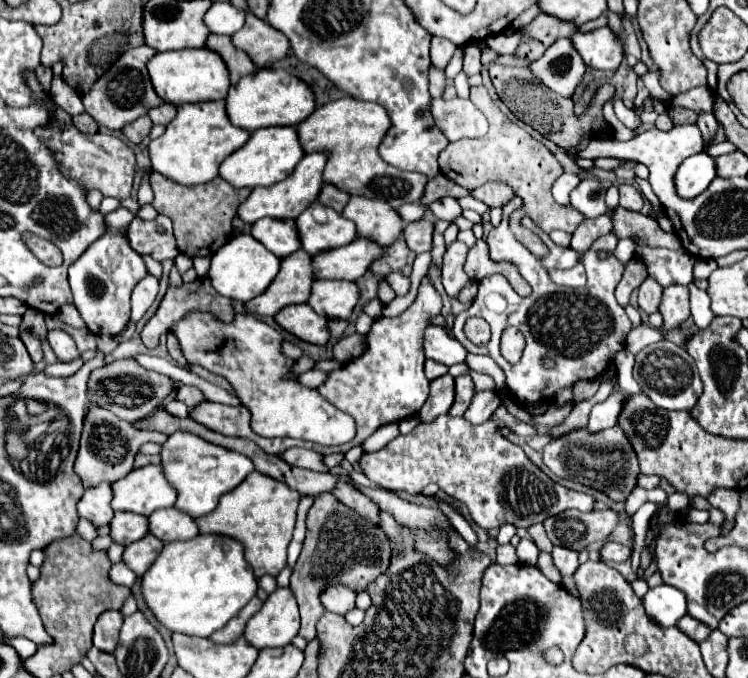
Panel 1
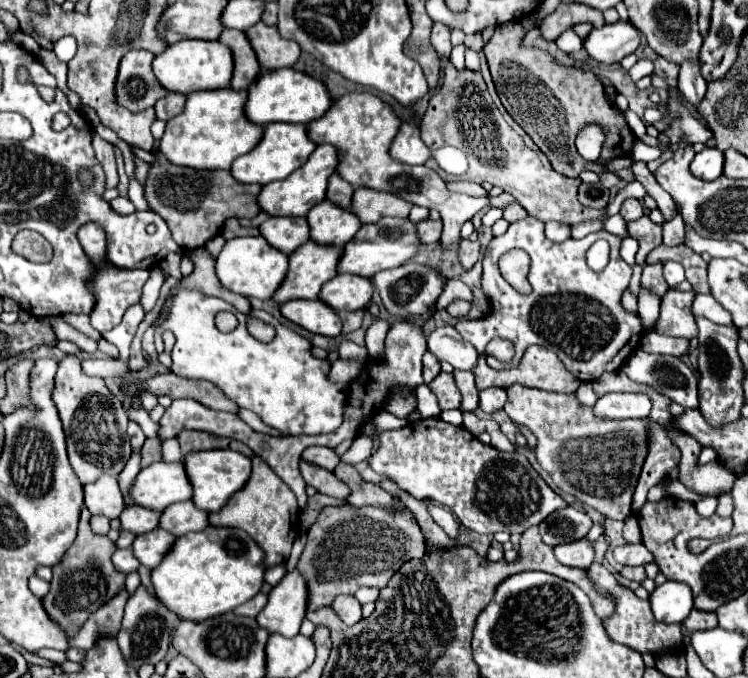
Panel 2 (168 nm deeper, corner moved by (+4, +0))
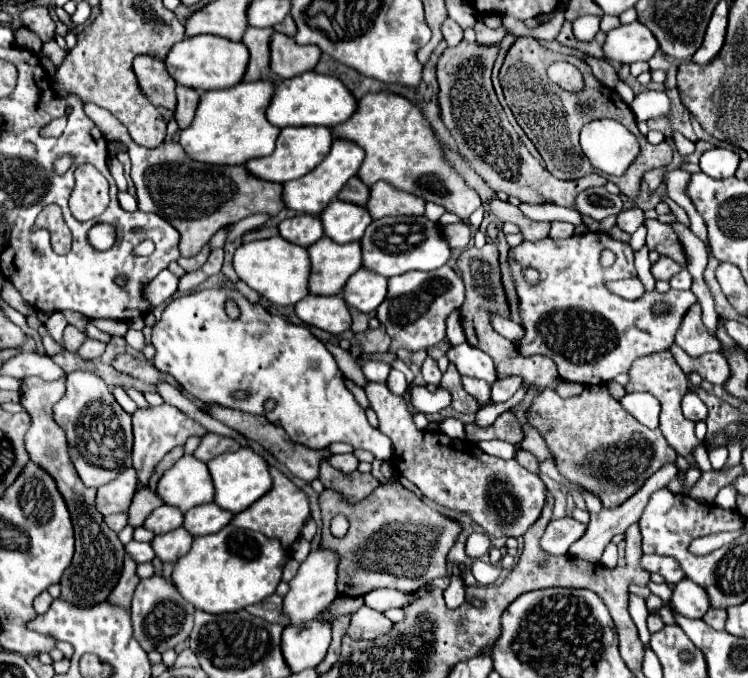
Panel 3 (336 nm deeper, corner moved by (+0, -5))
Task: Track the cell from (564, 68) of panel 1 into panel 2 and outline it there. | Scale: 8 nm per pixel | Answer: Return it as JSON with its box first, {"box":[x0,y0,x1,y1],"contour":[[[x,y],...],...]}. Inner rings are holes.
{"box":[556,29,582,53],"contour":[[[568,29],[556,39],[556,45],[562,53],[578,53],[582,49],[582,39],[572,29]]]}

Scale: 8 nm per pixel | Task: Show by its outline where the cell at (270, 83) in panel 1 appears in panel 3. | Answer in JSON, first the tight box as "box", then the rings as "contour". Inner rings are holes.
{"box":[268,72,358,128],"contour":[[[304,72],[290,80],[276,82],[276,92],[268,106],[268,120],[278,128],[284,128],[284,126],[328,126],[328,128],[334,128],[334,126],[346,122],[356,112],[356,108],[358,108],[358,100],[336,76]]]}

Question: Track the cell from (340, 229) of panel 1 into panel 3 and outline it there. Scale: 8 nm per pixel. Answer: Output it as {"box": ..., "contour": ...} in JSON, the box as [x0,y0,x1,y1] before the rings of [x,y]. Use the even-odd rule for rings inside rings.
{"box":[320,200,372,244],"contour":[[[332,200],[320,218],[324,234],[338,244],[360,240],[364,230],[372,222],[372,216],[364,206],[342,200]]]}

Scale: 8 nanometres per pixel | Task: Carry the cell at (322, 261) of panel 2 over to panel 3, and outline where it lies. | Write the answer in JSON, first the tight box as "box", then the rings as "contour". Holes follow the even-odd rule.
{"box":[308,236,362,296],"contour":[[[328,236],[308,248],[312,260],[310,294],[338,296],[348,278],[362,268],[362,248],[356,244],[336,244]]]}

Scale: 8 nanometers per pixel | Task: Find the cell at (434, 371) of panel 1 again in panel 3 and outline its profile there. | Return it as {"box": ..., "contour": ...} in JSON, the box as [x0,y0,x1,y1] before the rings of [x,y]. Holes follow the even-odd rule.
{"box":[422,356,442,386],"contour":[[[428,356],[428,358],[424,360],[424,364],[422,364],[422,376],[424,376],[424,382],[426,382],[426,384],[434,384],[434,386],[440,384],[442,372],[438,370],[436,360],[432,360],[430,356]]]}

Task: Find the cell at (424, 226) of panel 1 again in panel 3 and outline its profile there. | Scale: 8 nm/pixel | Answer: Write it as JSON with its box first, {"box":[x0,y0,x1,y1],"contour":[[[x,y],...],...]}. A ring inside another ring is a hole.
{"box":[442,222,470,250],"contour":[[[458,222],[458,224],[448,224],[442,228],[444,232],[444,238],[448,240],[448,244],[452,248],[458,248],[458,250],[464,250],[470,242],[470,226],[466,222]]]}

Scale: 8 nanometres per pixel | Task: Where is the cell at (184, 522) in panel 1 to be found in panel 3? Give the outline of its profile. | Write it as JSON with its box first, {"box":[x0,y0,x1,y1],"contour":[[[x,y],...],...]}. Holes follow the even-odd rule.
{"box":[184,504,234,536],"contour":[[[202,504],[202,506],[190,508],[184,514],[184,528],[192,536],[214,534],[224,526],[228,526],[232,518],[234,518],[232,512],[224,512],[218,504]]]}

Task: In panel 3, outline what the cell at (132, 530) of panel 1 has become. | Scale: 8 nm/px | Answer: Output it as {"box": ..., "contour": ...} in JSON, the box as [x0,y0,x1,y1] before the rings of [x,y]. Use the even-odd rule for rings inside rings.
{"box":[144,504,184,528],"contour":[[[168,504],[156,508],[144,522],[144,528],[180,528],[184,522],[184,512]]]}

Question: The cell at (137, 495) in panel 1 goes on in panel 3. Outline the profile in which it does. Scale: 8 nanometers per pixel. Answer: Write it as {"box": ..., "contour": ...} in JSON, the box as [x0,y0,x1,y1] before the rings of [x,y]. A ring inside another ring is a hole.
{"box":[158,454,214,508],"contour":[[[184,454],[158,482],[158,496],[176,508],[194,508],[214,500],[212,476],[208,466],[190,454]]]}

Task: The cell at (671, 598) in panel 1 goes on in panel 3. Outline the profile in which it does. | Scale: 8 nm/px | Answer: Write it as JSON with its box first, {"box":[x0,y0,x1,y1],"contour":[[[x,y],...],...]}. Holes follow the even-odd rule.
{"box":[672,578,710,618],"contour":[[[684,578],[674,586],[672,606],[686,618],[702,618],[710,608],[708,592],[704,592],[704,588],[700,588],[696,582]]]}

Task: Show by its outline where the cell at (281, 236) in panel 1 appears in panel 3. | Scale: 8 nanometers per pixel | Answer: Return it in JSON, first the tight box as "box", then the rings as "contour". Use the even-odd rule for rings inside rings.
{"box":[278,214,324,246],"contour":[[[298,214],[294,218],[286,218],[278,226],[280,236],[298,246],[312,246],[316,240],[324,236],[324,228],[320,228],[320,218],[310,214]]]}

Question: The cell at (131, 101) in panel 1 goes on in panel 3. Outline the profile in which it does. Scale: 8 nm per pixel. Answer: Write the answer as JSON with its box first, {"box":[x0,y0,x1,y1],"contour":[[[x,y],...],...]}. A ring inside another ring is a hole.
{"box":[134,56,176,112],"contour":[[[136,56],[134,58],[134,72],[142,90],[148,94],[150,102],[156,106],[164,106],[174,112],[176,108],[176,82],[168,74],[164,62],[154,56]]]}

